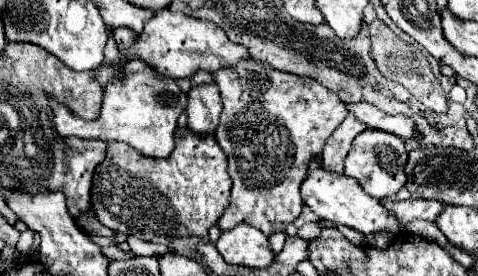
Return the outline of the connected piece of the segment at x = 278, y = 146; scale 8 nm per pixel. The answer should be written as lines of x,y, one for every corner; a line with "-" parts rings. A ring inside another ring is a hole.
246,58
240,64
212,72
220,88
222,114
214,132
228,158
232,178
230,206
218,220
220,230
244,222
266,236
284,232
302,212
300,184
330,134
348,116
346,104
308,76
280,72
264,62

